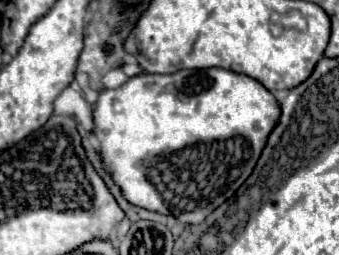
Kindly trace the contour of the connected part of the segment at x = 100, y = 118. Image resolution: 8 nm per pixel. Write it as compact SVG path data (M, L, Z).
M224 68L132 76L120 88L102 90L92 112L102 164L122 190L122 196L134 206L166 216L172 214L184 224L200 224L214 208L236 194L252 174L278 116L276 98L260 82Z

